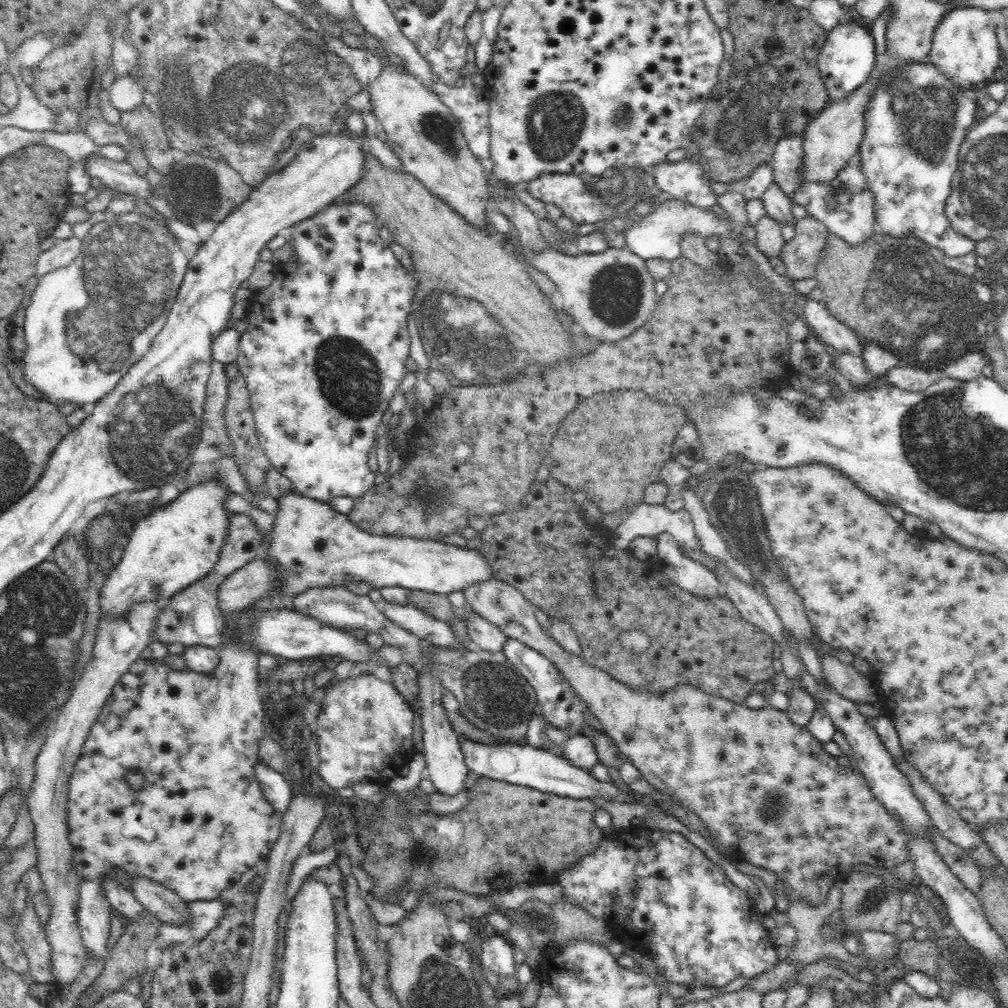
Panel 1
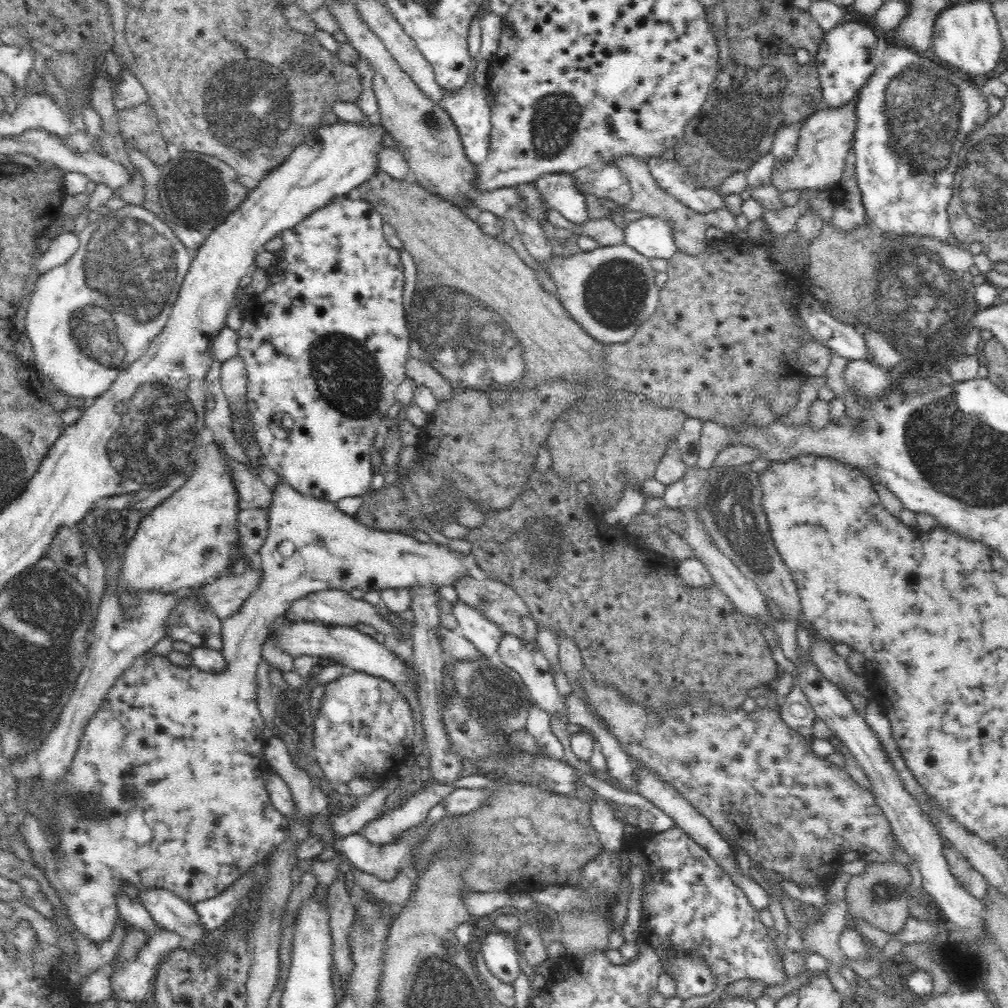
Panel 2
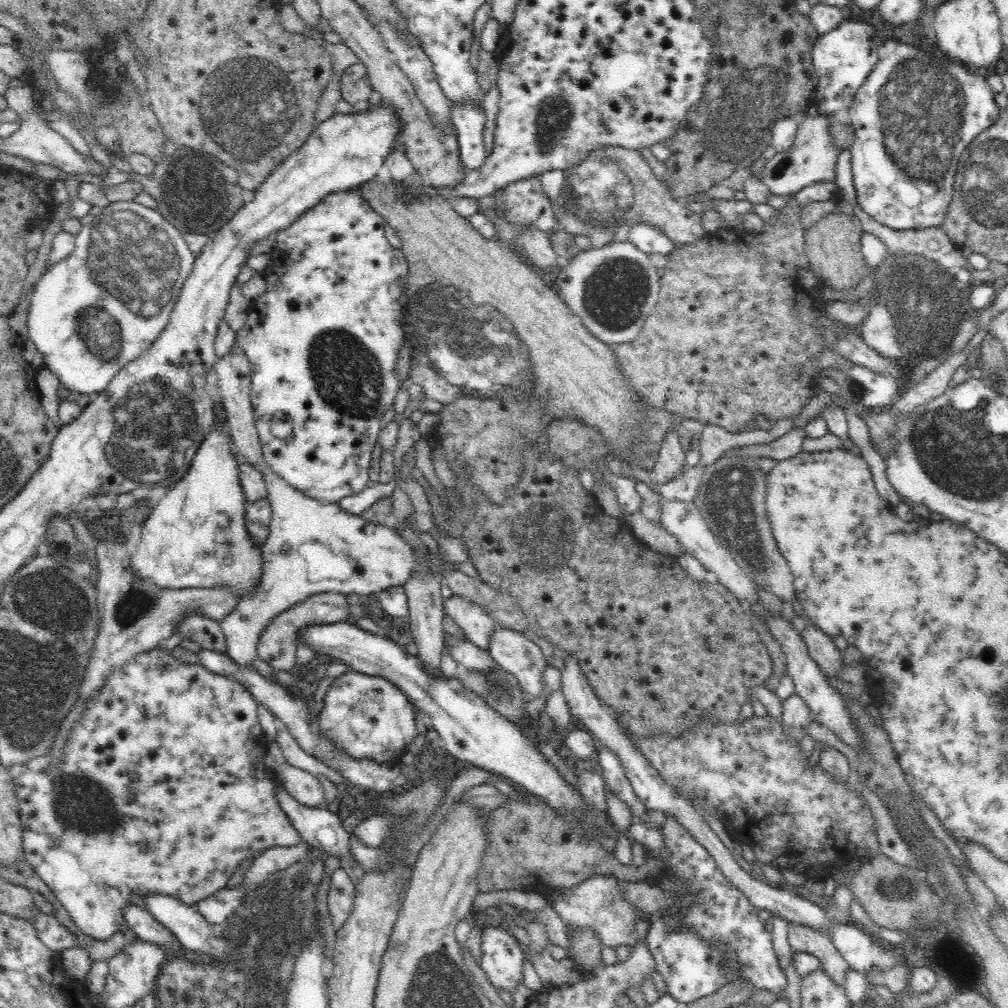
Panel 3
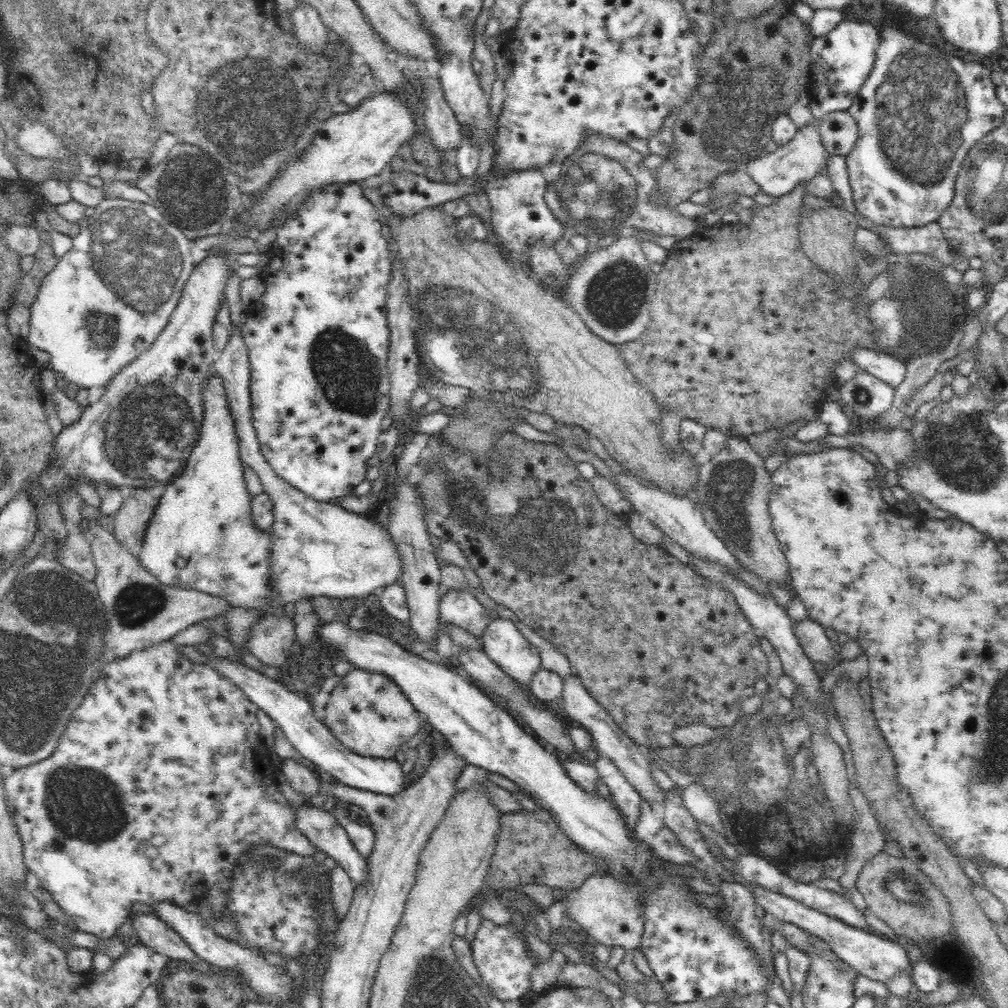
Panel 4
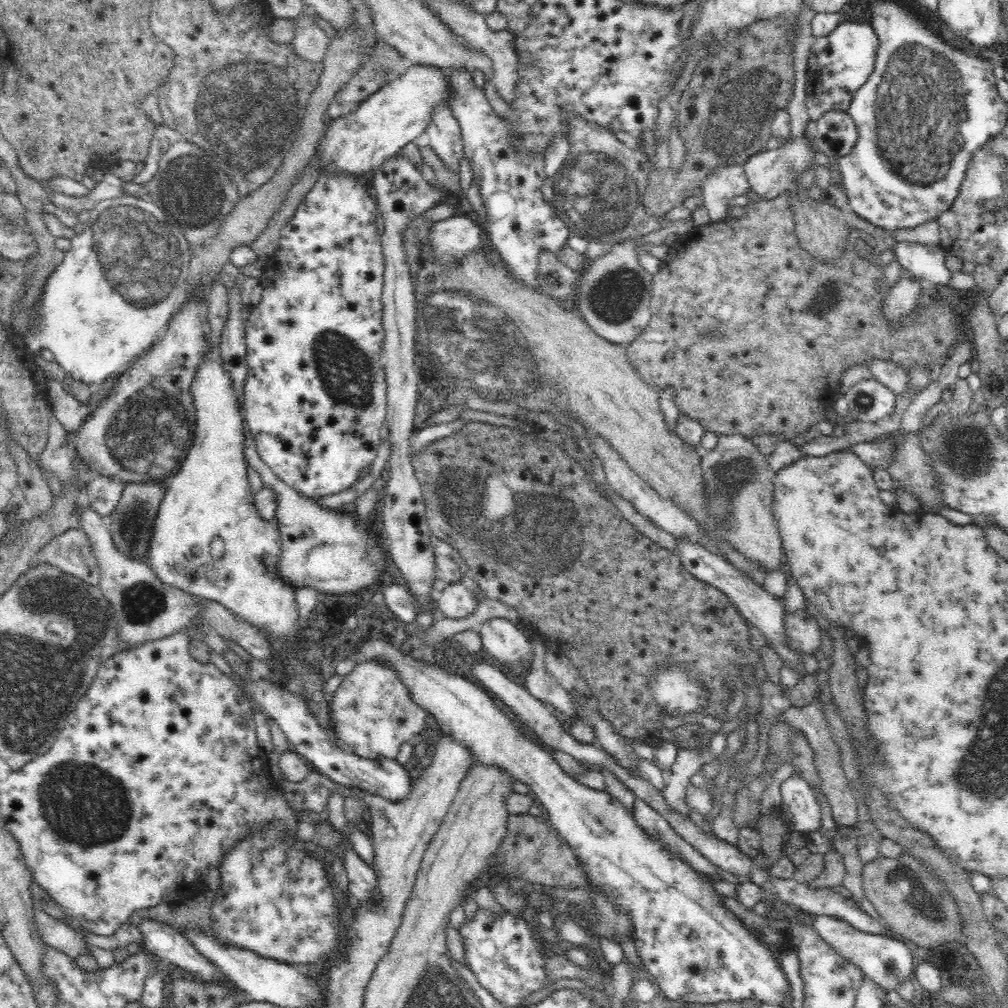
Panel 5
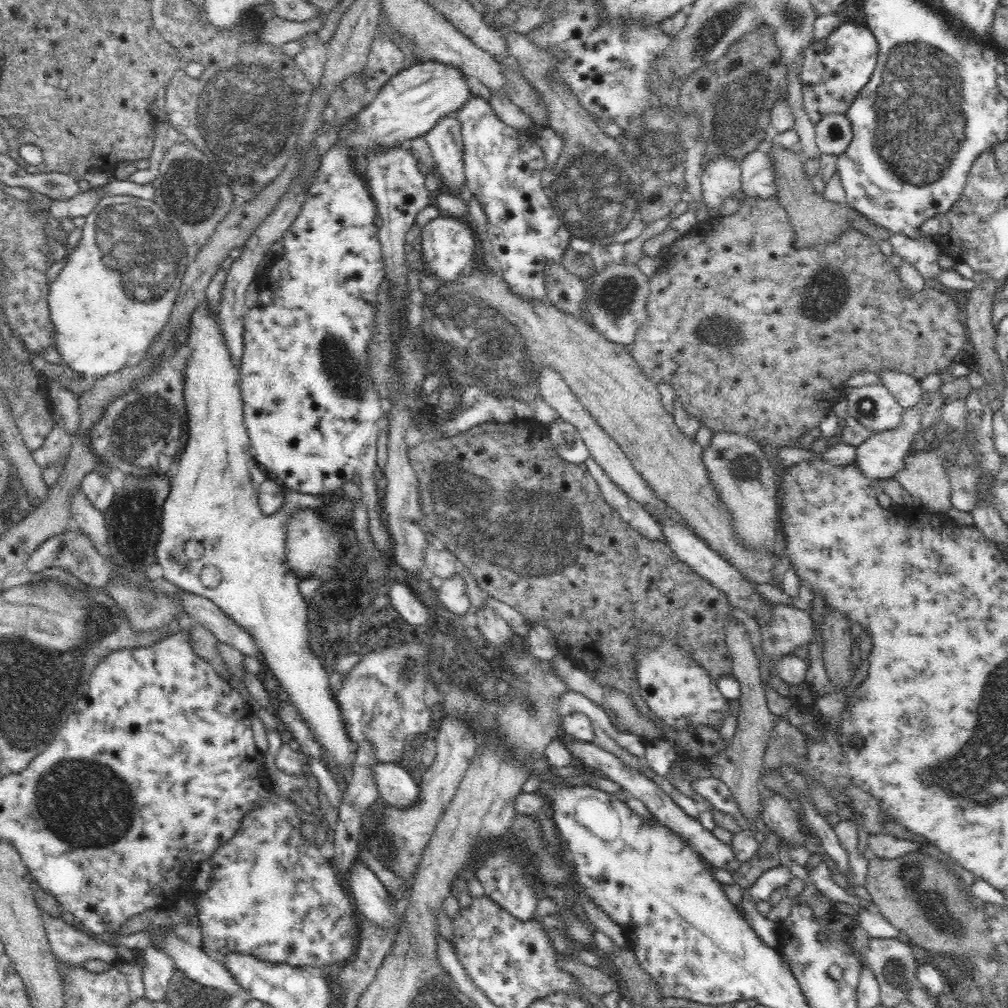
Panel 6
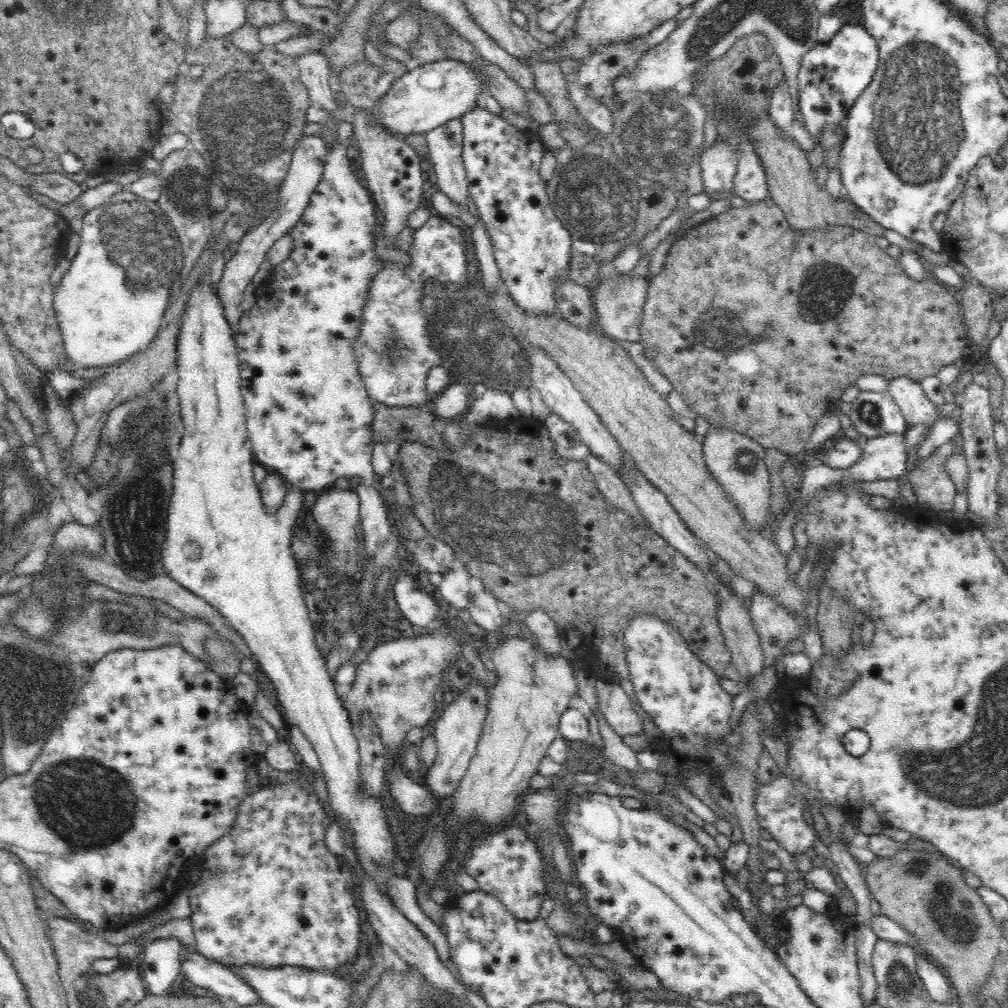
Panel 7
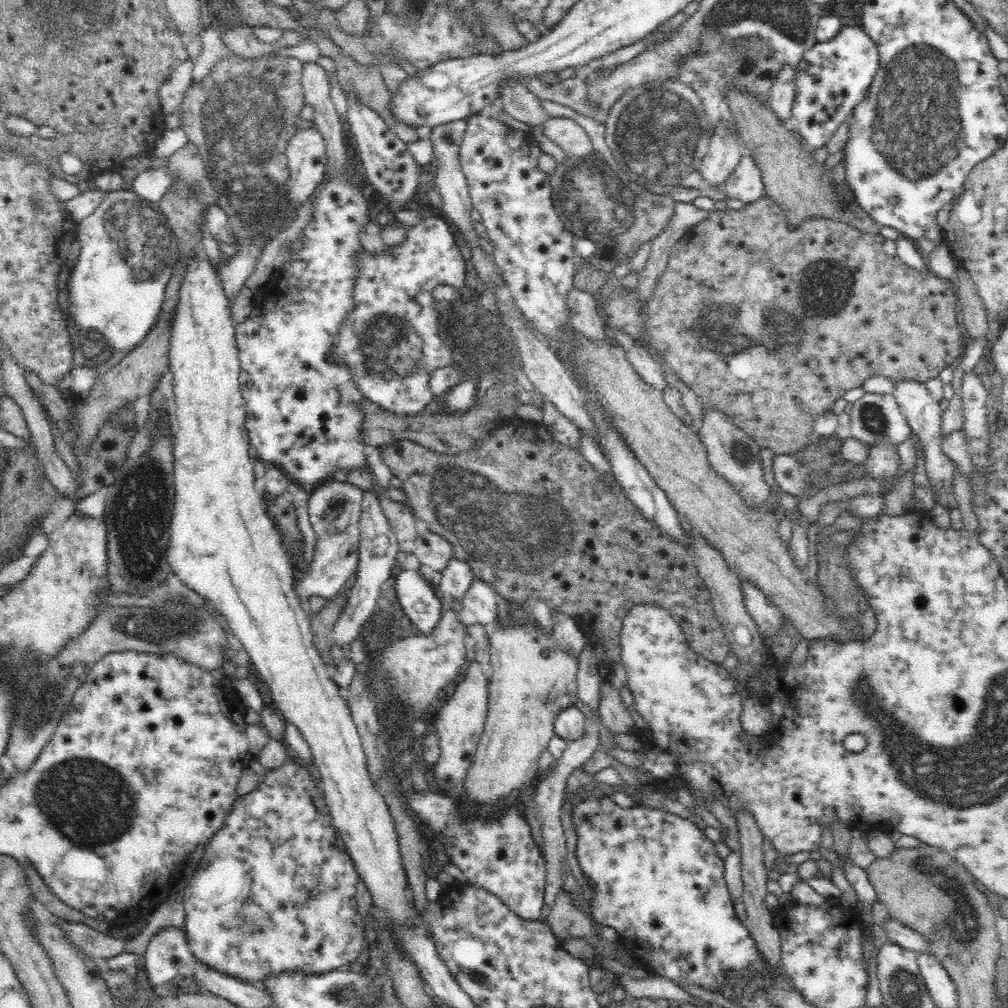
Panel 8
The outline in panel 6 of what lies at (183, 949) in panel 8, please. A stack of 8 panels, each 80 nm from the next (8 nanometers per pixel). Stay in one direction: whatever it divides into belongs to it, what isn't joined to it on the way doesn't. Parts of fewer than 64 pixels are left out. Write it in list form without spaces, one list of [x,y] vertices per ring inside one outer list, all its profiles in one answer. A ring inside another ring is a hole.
[[[151,945],[145,949],[140,961],[143,968],[144,997],[150,1001],[159,1001],[169,997],[170,980],[172,980],[174,970],[178,969],[174,964],[174,959]]]

